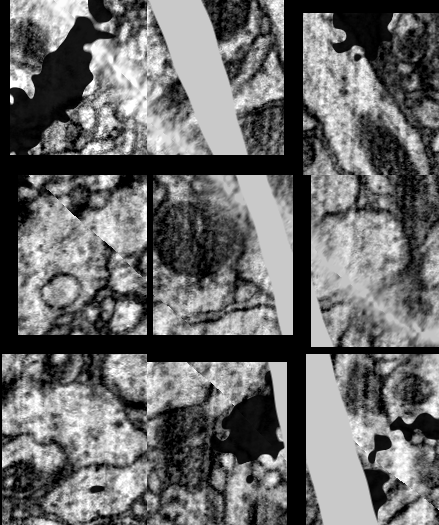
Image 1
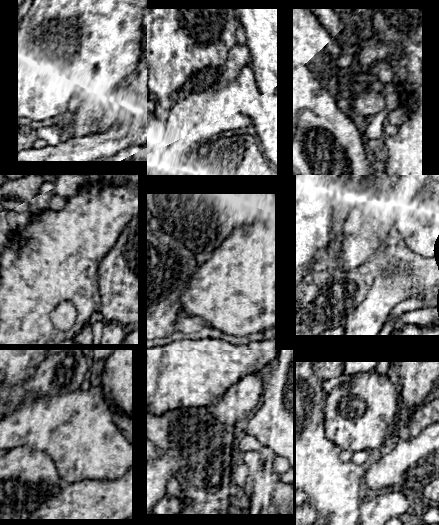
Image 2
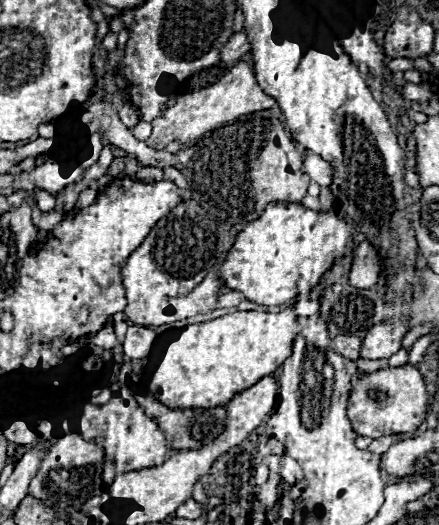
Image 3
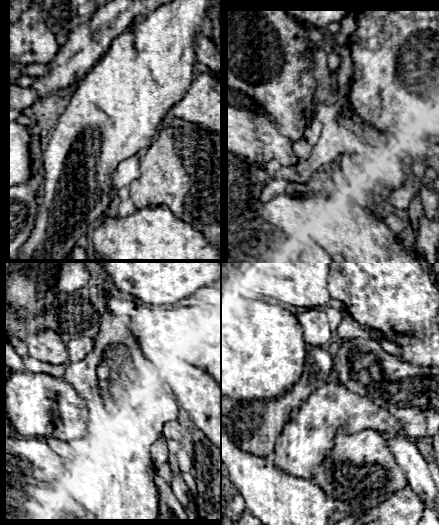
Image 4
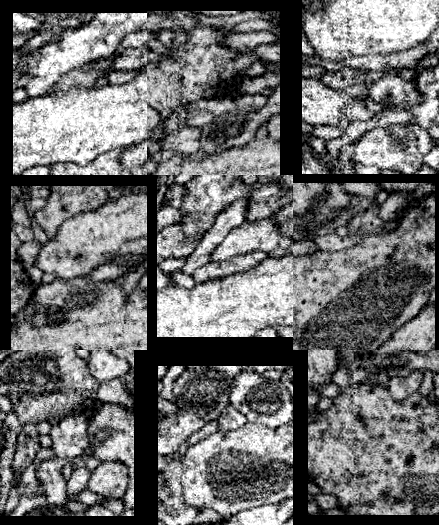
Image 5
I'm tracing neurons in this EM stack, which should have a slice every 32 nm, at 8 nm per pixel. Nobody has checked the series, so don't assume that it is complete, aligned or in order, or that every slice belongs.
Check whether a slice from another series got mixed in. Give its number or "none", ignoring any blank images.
5

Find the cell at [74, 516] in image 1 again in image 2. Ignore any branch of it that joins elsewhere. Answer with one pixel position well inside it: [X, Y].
[96, 507]

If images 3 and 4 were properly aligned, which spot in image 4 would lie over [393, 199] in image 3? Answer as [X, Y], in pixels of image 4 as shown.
[54, 200]

